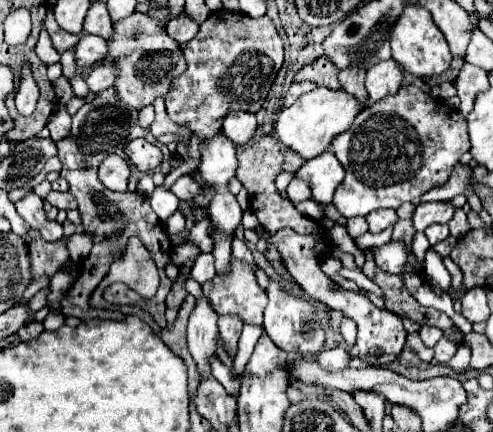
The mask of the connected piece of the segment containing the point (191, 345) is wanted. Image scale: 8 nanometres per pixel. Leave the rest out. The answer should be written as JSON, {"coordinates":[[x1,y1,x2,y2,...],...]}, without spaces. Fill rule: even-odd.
{"coordinates":[[202,297,196,301,188,321,188,349,198,365,200,375,204,377,210,375,210,361,216,357,216,319,216,311,210,307,206,297]]}

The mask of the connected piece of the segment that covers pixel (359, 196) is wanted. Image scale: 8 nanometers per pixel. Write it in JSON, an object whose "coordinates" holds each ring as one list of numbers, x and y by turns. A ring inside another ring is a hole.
{"coordinates":[[414,85,400,87,400,91,396,95,388,95,384,99,376,101,374,105,366,107,356,117,356,123,352,129,348,129,332,139,332,153,338,157,338,161,342,163,344,171,346,171,346,177,340,183,340,187,336,189,332,203,338,209,338,213,346,219,356,216,366,217,370,211,382,209,382,207,398,209,404,201,418,205,422,193,446,183,454,163,466,151,470,151,468,125,458,111,450,109,442,101,436,101,434,97,430,97,428,93,424,93,422,89,418,89]]}

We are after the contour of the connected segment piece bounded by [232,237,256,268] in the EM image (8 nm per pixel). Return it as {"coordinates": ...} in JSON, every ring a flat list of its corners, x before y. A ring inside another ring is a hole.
{"coordinates":[[233,238,232,241,232,255,238,259,246,260,247,263,250,263,252,268,255,268,256,263,253,259,253,255,244,243,244,241]]}

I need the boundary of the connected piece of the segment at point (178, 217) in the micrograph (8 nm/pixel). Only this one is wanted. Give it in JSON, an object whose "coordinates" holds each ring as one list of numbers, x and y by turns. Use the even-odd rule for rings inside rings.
{"coordinates":[[180,211,172,213,166,221,164,221,164,229,168,235,174,235,174,233,180,233,184,231,184,215]]}

